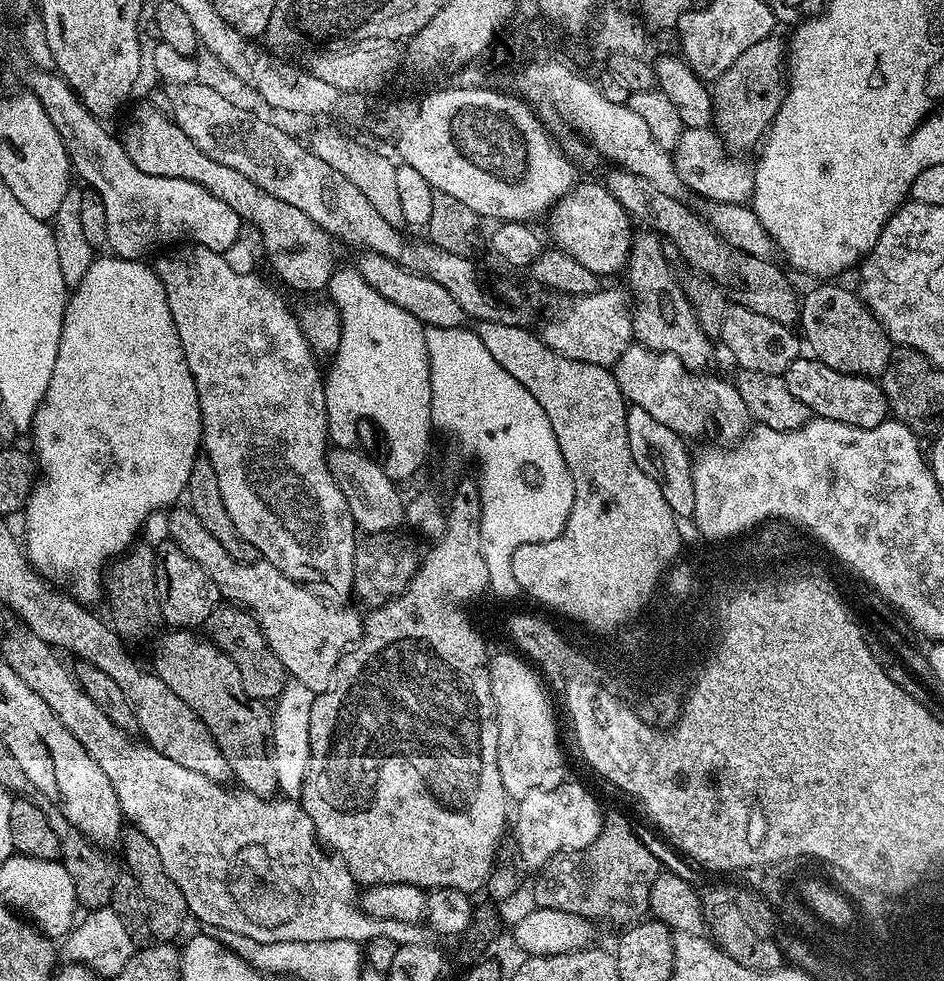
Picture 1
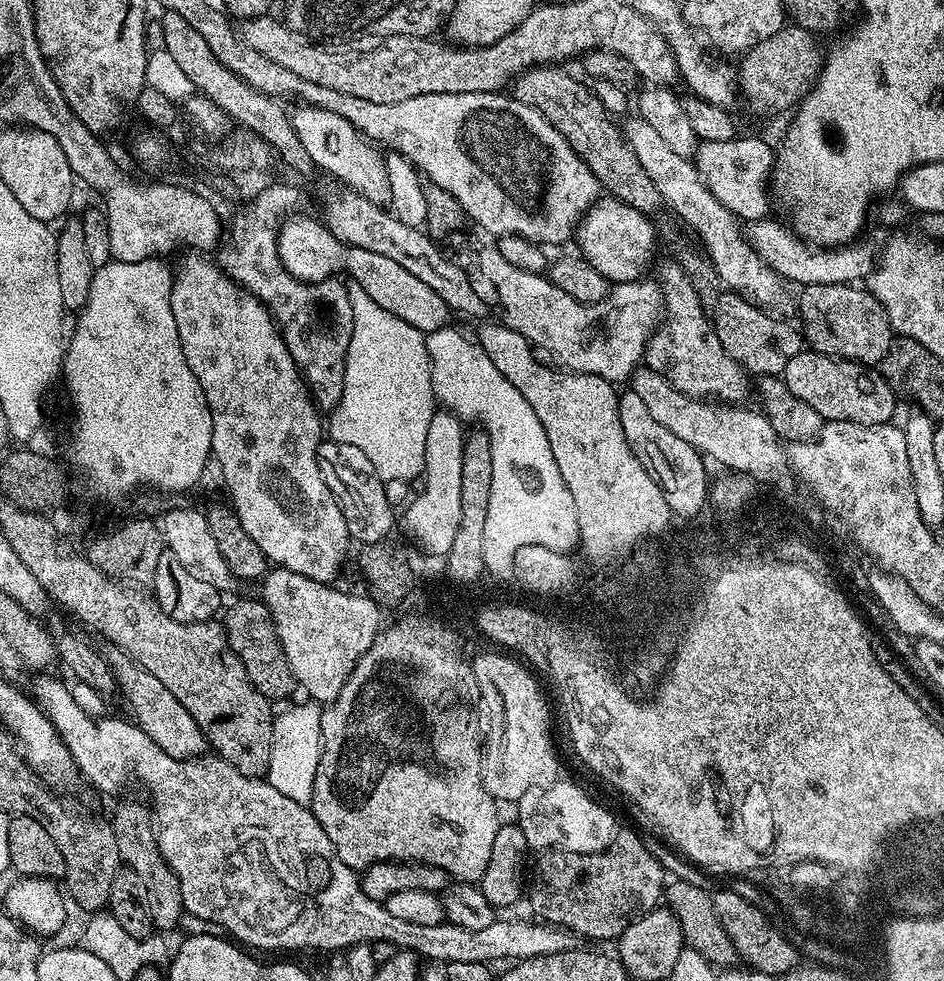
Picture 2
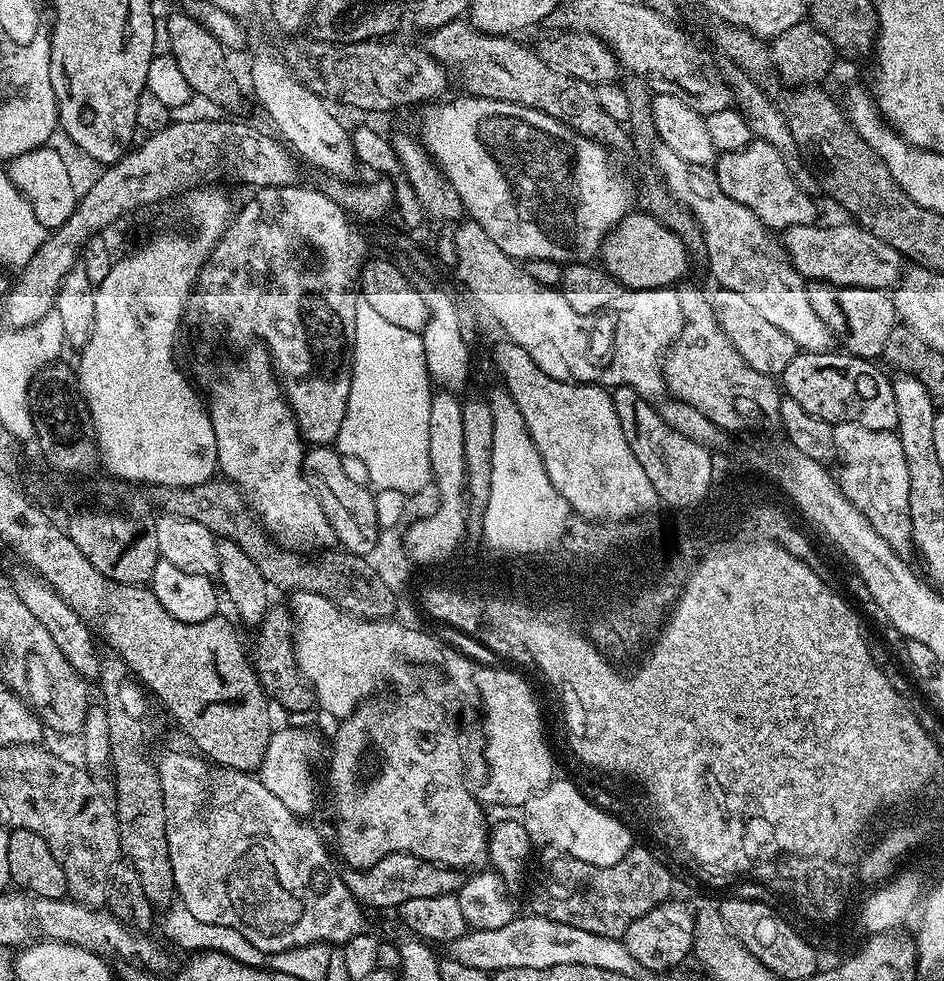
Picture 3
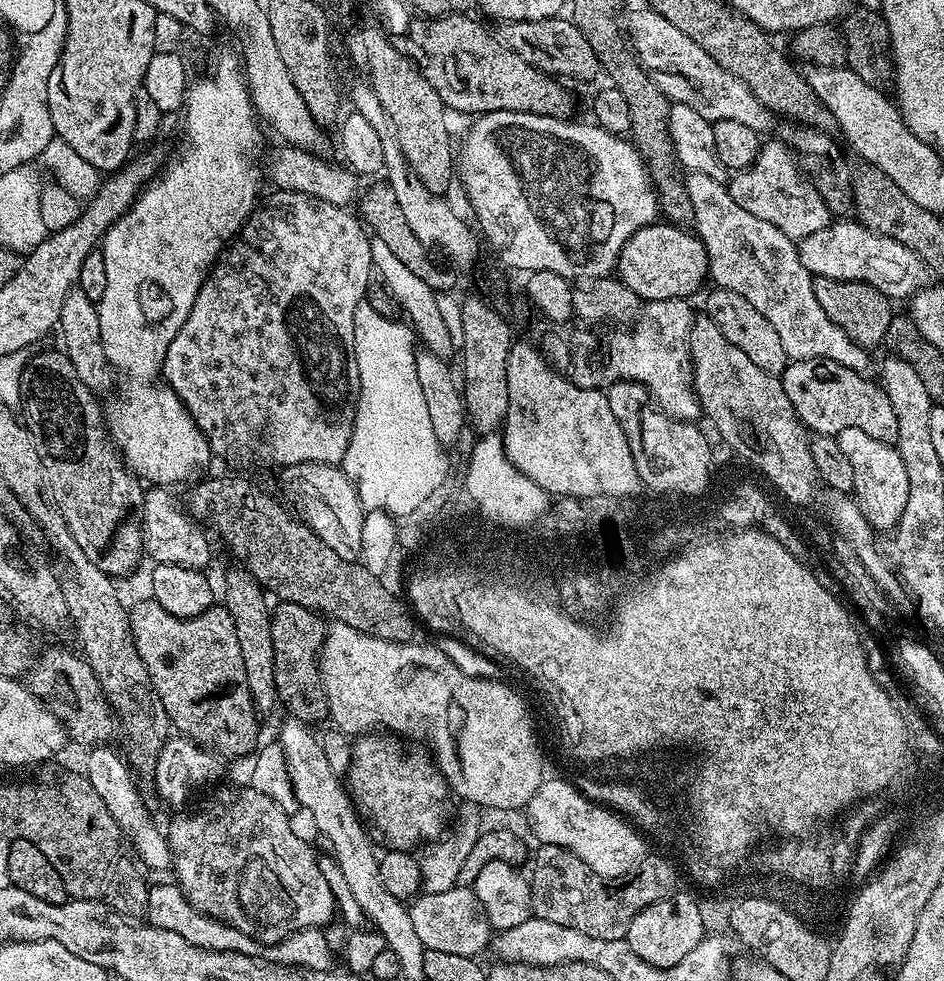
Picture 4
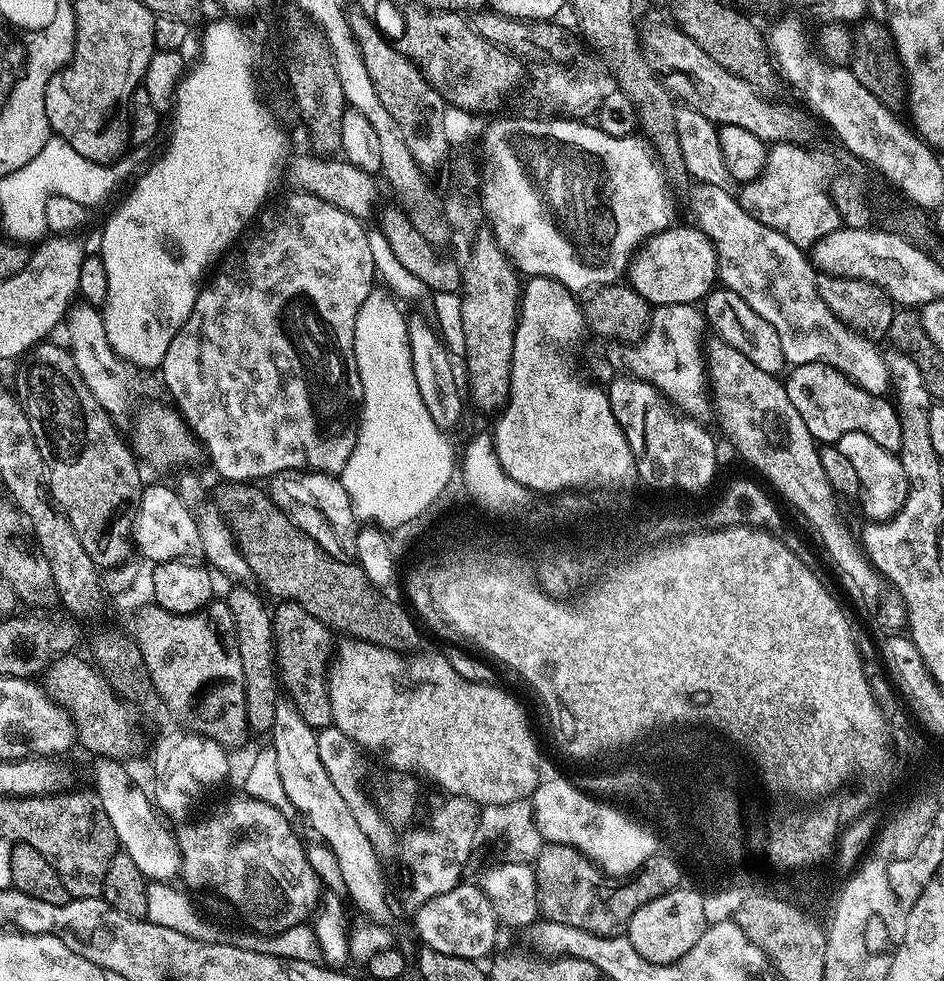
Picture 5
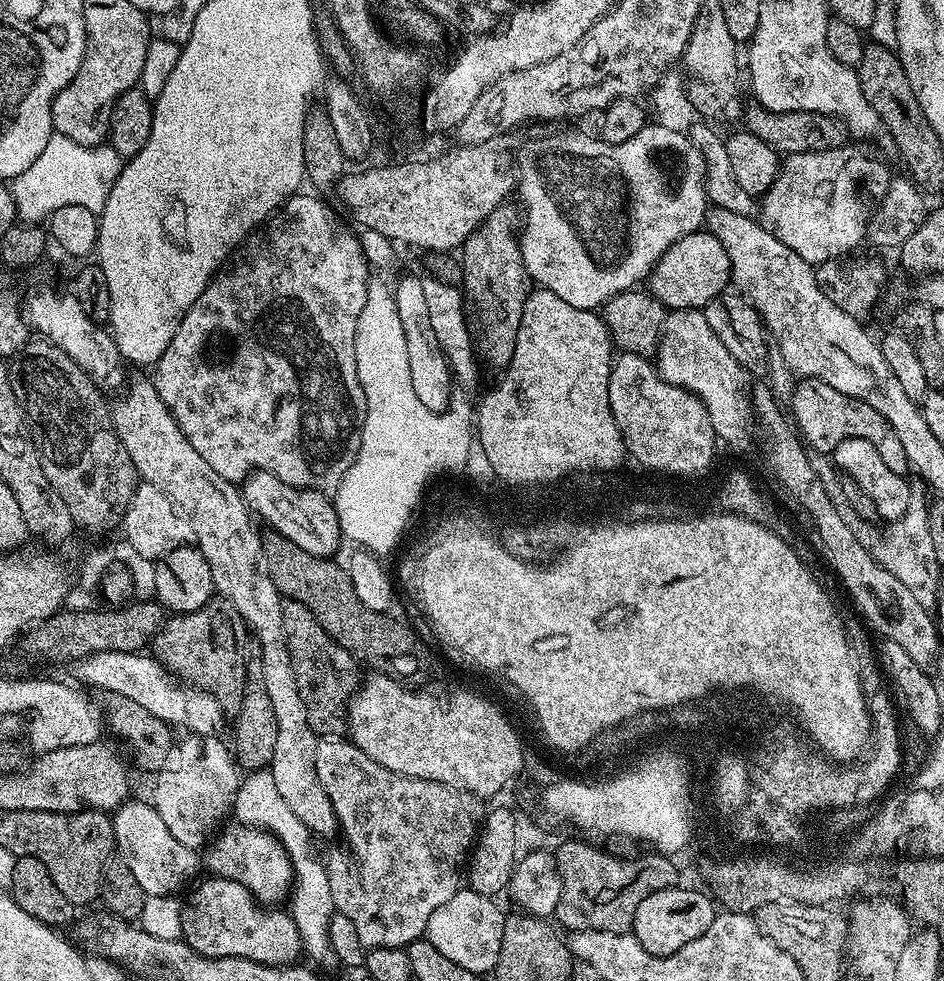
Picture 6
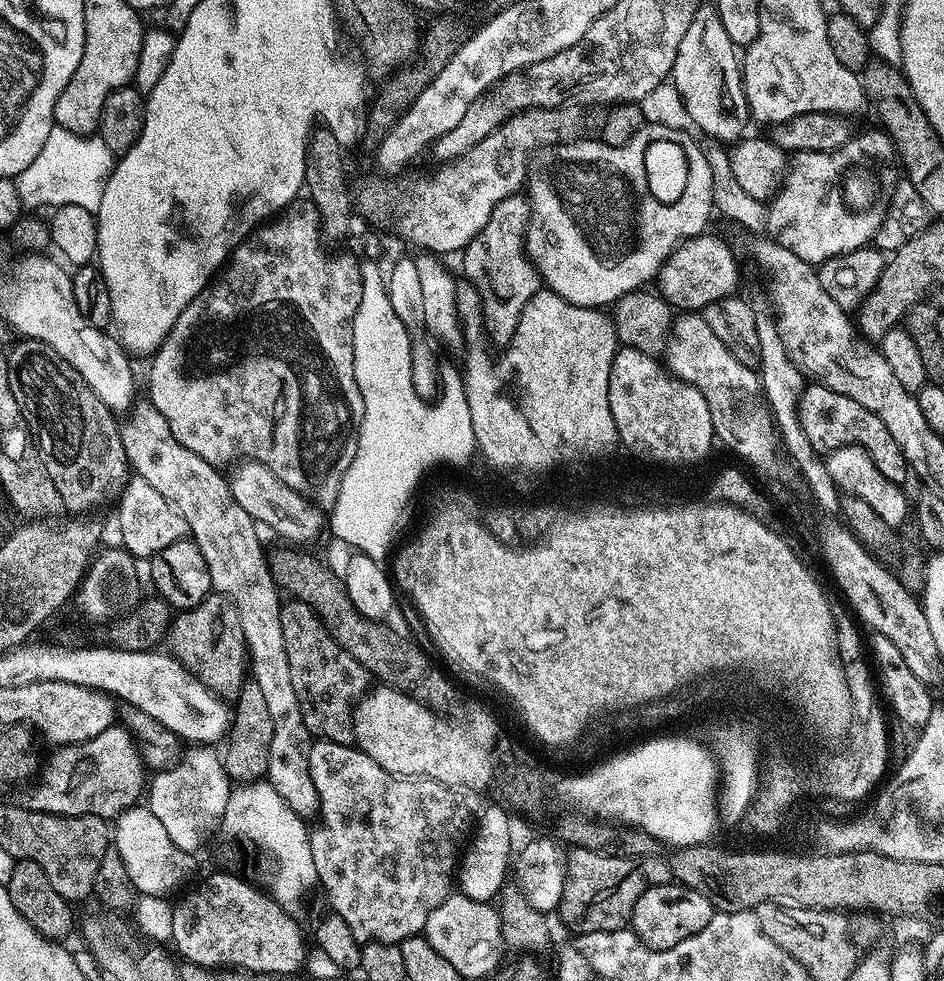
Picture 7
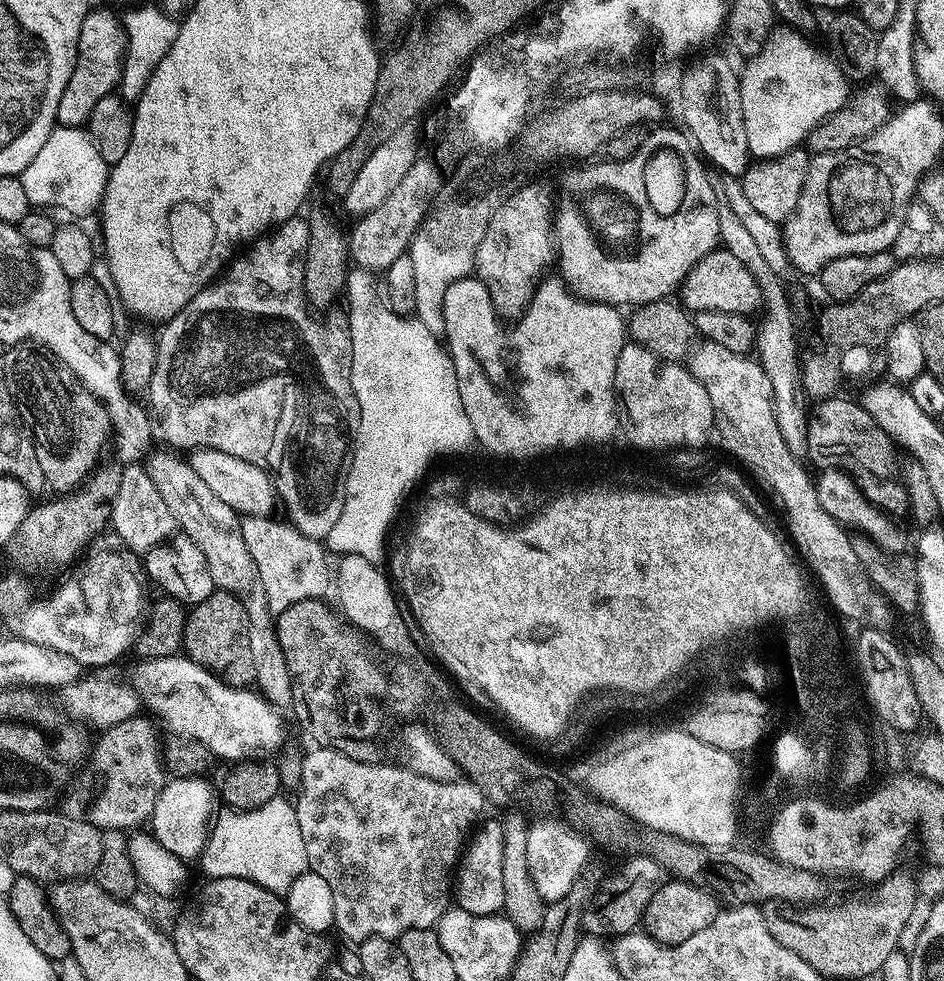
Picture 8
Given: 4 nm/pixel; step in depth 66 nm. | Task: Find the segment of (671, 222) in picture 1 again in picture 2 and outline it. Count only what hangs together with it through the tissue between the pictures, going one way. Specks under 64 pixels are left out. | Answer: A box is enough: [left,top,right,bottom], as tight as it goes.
[510,66,662,214]

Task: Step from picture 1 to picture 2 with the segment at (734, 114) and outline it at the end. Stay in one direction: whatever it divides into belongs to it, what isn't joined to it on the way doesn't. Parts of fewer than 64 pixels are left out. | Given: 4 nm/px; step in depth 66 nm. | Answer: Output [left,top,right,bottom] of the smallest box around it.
[738,23,825,112]

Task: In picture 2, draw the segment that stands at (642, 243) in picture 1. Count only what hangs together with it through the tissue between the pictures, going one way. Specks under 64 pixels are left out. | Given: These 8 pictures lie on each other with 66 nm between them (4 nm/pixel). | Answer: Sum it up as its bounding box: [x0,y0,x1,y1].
[643,262,749,402]

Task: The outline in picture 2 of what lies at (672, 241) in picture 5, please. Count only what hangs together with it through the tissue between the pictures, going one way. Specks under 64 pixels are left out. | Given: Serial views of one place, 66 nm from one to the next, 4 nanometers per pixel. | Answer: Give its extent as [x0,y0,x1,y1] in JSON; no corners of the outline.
[574,195,658,285]

